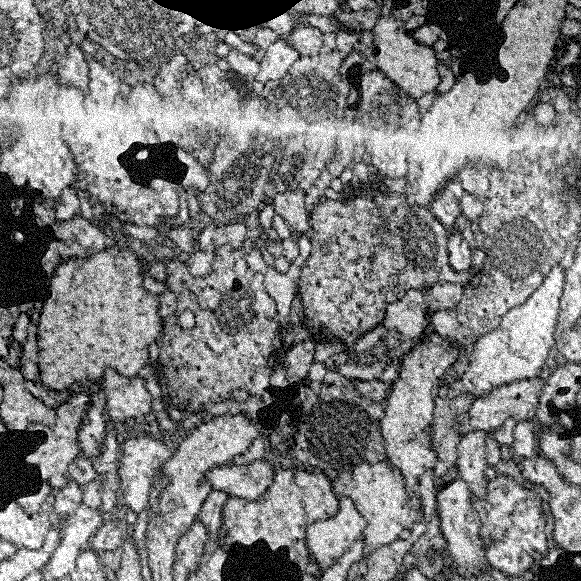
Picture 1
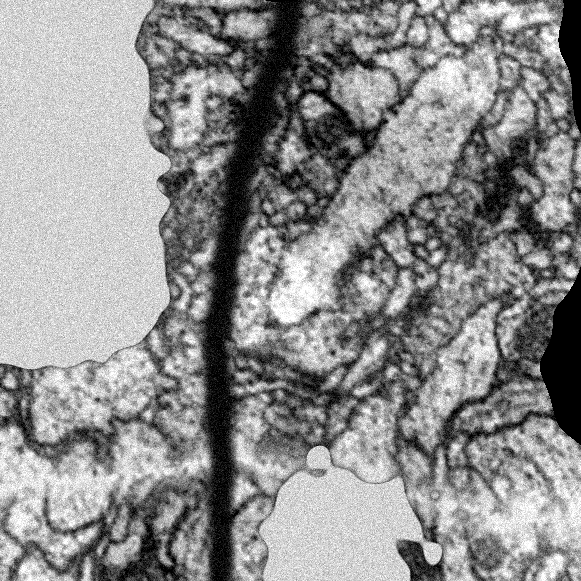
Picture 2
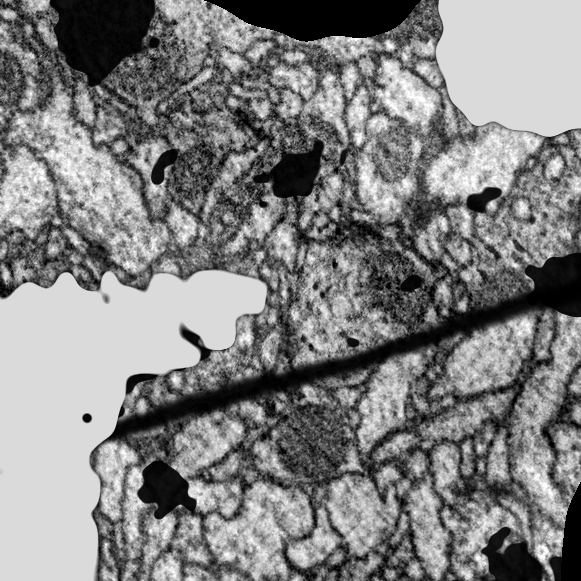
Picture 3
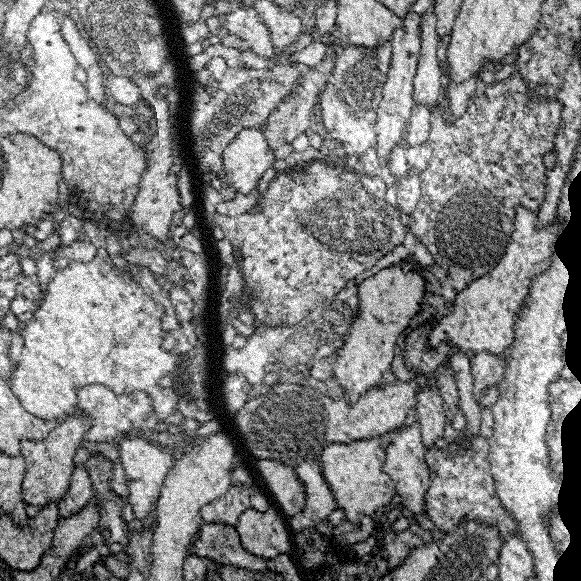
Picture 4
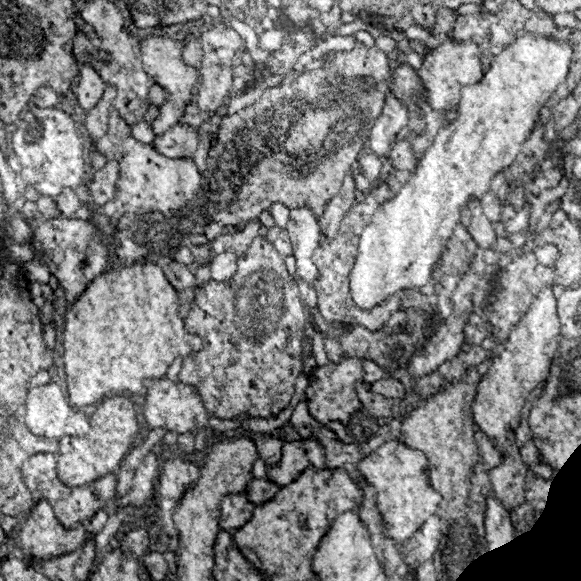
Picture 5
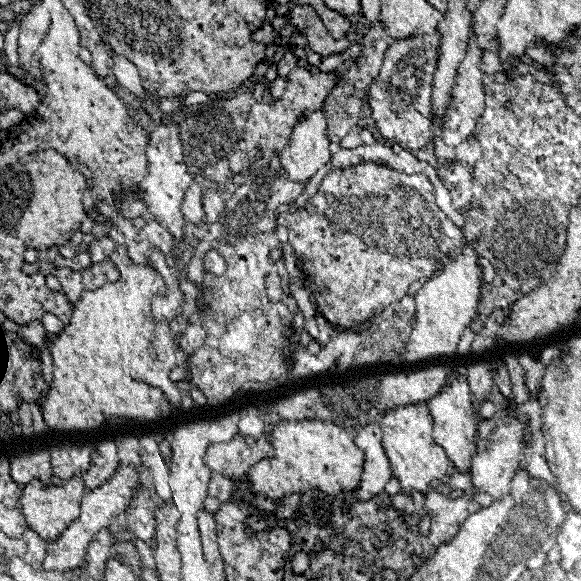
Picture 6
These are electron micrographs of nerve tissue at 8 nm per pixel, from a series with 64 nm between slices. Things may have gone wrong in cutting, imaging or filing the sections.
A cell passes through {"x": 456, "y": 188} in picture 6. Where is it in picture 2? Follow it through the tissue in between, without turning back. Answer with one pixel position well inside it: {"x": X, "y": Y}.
{"x": 400, "y": 297}

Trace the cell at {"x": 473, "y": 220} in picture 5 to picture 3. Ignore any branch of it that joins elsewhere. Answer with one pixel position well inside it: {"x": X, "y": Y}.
{"x": 431, "y": 237}

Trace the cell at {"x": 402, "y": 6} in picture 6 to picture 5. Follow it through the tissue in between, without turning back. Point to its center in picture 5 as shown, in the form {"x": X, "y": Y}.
{"x": 454, "y": 65}

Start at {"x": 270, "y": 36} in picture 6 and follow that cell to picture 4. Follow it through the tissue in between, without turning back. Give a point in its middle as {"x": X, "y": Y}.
{"x": 192, "y": 33}

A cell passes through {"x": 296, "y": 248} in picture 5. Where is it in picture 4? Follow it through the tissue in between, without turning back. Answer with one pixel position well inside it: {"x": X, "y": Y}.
{"x": 249, "y": 156}

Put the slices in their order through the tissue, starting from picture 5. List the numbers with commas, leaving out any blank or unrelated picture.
5, 2, 1, 3, 4, 6

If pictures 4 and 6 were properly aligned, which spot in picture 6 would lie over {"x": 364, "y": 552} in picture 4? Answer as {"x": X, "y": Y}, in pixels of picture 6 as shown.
{"x": 418, "y": 528}

